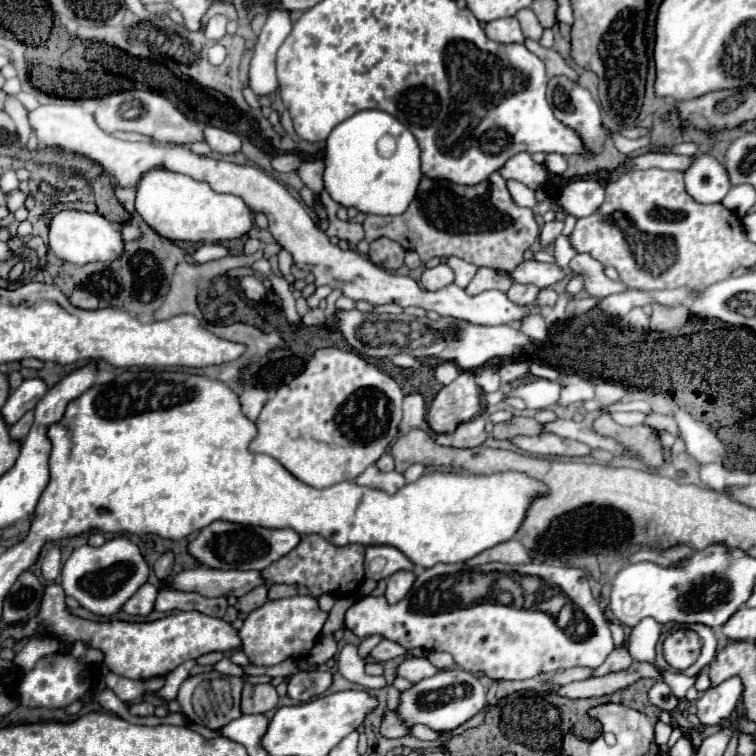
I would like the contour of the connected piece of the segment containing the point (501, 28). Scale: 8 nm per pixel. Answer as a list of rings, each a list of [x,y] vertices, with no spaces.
[[[514,17],[494,19],[494,21],[486,23],[484,29],[486,29],[488,39],[492,39],[496,43],[524,43],[522,29]]]

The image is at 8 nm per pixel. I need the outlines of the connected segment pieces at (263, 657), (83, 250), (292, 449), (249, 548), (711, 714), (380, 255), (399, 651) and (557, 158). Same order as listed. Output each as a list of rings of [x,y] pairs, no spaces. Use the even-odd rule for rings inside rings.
[[[286,597],[276,601],[266,601],[262,607],[248,613],[242,629],[238,631],[242,641],[242,651],[250,665],[272,667],[286,659],[304,659],[320,639],[320,631],[328,619],[328,613],[318,607],[318,599],[306,597]]]
[[[68,209],[58,213],[50,223],[50,249],[64,261],[86,265],[92,261],[114,261],[124,251],[122,227],[118,223],[110,223],[98,213],[84,213],[76,209]]]
[[[318,349],[306,369],[292,383],[282,385],[264,405],[264,411],[256,421],[258,435],[250,443],[250,451],[274,457],[296,479],[310,487],[330,487],[340,481],[354,481],[356,475],[382,457],[390,441],[396,437],[402,421],[402,399],[404,393],[398,383],[356,353]]]
[[[214,521],[208,527],[200,529],[196,539],[188,543],[188,553],[196,559],[196,563],[212,569],[236,569],[236,571],[262,571],[268,563],[280,559],[300,543],[300,535],[292,529],[264,529],[264,527],[250,527],[238,525],[228,521]]]
[[[728,679],[720,687],[704,691],[702,699],[698,699],[698,719],[702,725],[718,727],[724,719],[728,719],[738,703],[740,695],[740,679]]]
[[[386,237],[372,241],[370,251],[368,251],[370,261],[376,265],[404,265],[404,255],[406,255],[406,251],[398,243],[394,243]]]
[[[382,639],[382,641],[374,647],[374,651],[372,651],[370,657],[372,657],[376,663],[384,663],[384,661],[390,661],[390,659],[402,657],[402,655],[406,655],[406,649],[404,649],[404,647],[400,647],[398,643],[392,643],[392,641],[388,641],[388,639]]]
[[[548,153],[546,155],[546,161],[544,161],[544,167],[550,171],[550,173],[556,173],[556,175],[562,175],[566,171],[566,159],[558,153]]]

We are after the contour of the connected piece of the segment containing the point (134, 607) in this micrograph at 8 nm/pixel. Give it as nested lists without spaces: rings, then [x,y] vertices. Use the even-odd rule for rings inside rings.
[[[146,583],[144,587],[140,587],[140,591],[136,591],[136,595],[124,605],[124,611],[130,615],[142,615],[146,617],[152,609],[154,609],[154,601],[156,601],[158,589],[150,583]]]

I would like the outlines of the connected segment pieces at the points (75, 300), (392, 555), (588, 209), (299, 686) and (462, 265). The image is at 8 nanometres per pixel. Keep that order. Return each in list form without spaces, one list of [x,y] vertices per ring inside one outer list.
[[[82,287],[74,289],[74,293],[70,295],[70,303],[80,309],[98,309],[98,299]]]
[[[372,545],[366,549],[366,577],[370,579],[386,579],[392,573],[406,569],[406,571],[414,571],[414,563],[396,547],[388,547],[388,545]]]
[[[578,179],[568,183],[556,201],[574,217],[588,217],[602,205],[604,187],[592,179]]]
[[[314,669],[306,673],[296,673],[288,681],[288,697],[294,701],[310,701],[322,695],[332,683],[332,673],[328,669]]]
[[[450,257],[448,259],[448,265],[450,265],[450,269],[454,271],[454,275],[456,275],[456,285],[458,287],[466,287],[470,281],[472,281],[472,277],[474,277],[474,273],[476,273],[476,265],[472,265],[472,263],[468,263],[468,261],[464,261],[464,259],[458,259],[458,257]]]

